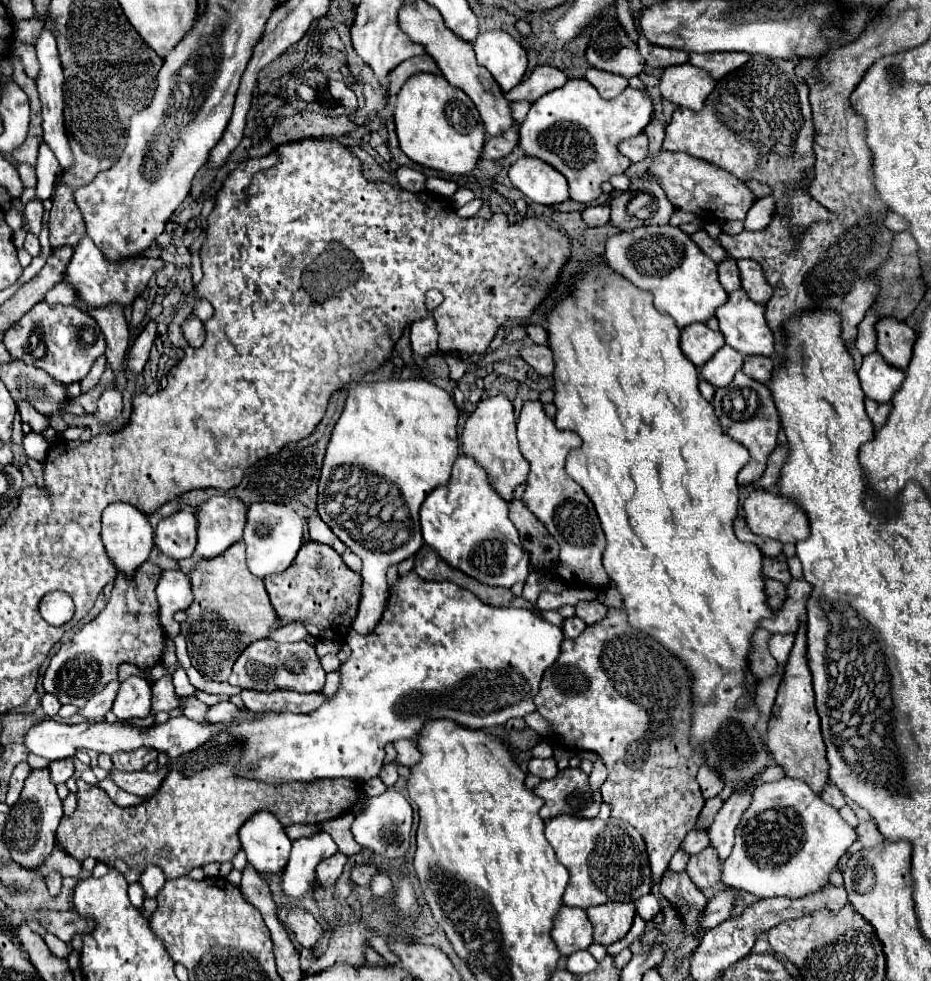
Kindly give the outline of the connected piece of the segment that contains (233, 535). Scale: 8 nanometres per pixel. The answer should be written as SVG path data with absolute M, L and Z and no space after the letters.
M216 495L198 509L198 545L194 559L212 559L242 539L246 505L238 497Z

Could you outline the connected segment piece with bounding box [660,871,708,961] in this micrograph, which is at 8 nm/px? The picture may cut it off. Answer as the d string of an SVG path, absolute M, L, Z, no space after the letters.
M666 871L660 881L660 895L668 899L668 903L678 911L684 921L684 937L680 947L674 951L676 961L684 961L700 943L702 927L698 923L698 917L704 913L708 897L692 883L686 871Z

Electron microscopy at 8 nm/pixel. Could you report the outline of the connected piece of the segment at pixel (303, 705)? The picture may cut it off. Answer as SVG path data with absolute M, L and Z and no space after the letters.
M242 691L246 709L252 711L292 711L310 713L326 699L322 693L296 693L296 691Z

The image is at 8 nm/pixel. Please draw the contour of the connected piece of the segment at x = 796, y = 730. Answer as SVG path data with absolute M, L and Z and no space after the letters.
M806 627L796 635L794 649L790 653L790 663L786 667L786 677L778 687L778 697L772 709L772 717L768 723L768 737L766 747L774 757L776 765L780 765L786 777L802 779L810 785L810 789L822 795L824 787L828 785L828 759L826 759L826 745L820 731L820 719L814 707L814 689L812 689L812 675L806 661Z

